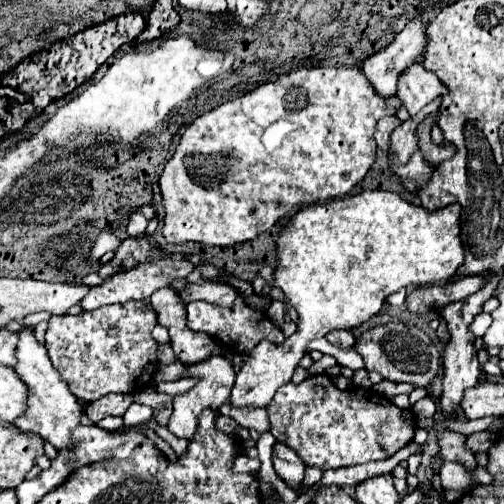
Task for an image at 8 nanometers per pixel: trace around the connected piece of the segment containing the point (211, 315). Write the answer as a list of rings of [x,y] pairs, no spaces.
[[[241,296],[235,298],[231,308],[209,304],[209,302],[201,302],[201,300],[191,302],[187,306],[187,326],[191,330],[195,330],[195,332],[205,332],[205,334],[217,338],[221,344],[231,346],[231,348],[235,348],[241,354],[245,354],[251,348],[255,348],[261,340],[271,340],[271,342],[283,342],[285,340],[281,330],[267,320],[265,312],[249,308]]]

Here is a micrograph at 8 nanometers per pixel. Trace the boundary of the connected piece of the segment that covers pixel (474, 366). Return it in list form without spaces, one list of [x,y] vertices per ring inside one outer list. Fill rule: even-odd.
[[[497,274],[497,278],[493,278],[493,282],[489,282],[489,286],[483,286],[481,290],[477,290],[477,294],[471,294],[465,300],[451,302],[449,306],[443,306],[437,310],[439,316],[447,322],[447,330],[449,330],[449,342],[447,342],[445,354],[443,354],[443,394],[441,394],[441,406],[443,406],[445,418],[453,416],[453,408],[457,408],[461,404],[463,392],[467,388],[473,388],[481,376],[479,360],[477,360],[477,348],[473,346],[475,336],[469,332],[469,326],[471,326],[473,318],[483,312],[483,304],[493,296],[499,280],[501,280],[501,276]]]

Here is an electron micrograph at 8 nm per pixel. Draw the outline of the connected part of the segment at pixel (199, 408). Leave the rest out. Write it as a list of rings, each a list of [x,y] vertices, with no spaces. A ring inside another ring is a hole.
[[[217,356],[217,358],[209,358],[209,362],[197,362],[197,366],[189,366],[189,374],[185,374],[185,378],[197,378],[197,386],[193,386],[193,390],[187,390],[185,394],[179,394],[177,398],[173,398],[173,414],[169,418],[167,428],[179,436],[179,438],[193,438],[195,430],[197,430],[197,418],[205,408],[219,408],[231,394],[233,382],[235,382],[235,370],[231,366],[231,362],[225,356]]]

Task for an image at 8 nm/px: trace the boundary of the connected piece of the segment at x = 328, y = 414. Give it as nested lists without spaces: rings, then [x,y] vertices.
[[[327,374],[309,376],[301,384],[285,384],[273,396],[273,402],[267,406],[271,434],[277,442],[285,442],[289,448],[297,452],[297,456],[305,462],[305,466],[317,466],[321,470],[341,468],[341,466],[355,466],[365,464],[371,460],[385,460],[393,456],[397,450],[407,446],[415,436],[415,416],[411,410],[401,410],[387,396],[363,388],[347,388],[339,390]]]

